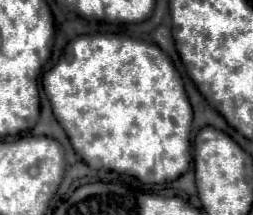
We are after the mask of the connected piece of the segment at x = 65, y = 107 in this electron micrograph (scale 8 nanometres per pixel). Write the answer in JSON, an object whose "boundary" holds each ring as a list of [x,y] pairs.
{"boundary":[[[125,34],[78,36],[67,44],[63,58],[43,76],[43,90],[51,102],[57,122],[67,132],[73,150],[93,168],[103,166],[113,172],[129,174],[145,184],[159,184],[187,172],[189,154],[189,98],[171,60],[141,38]]]}

